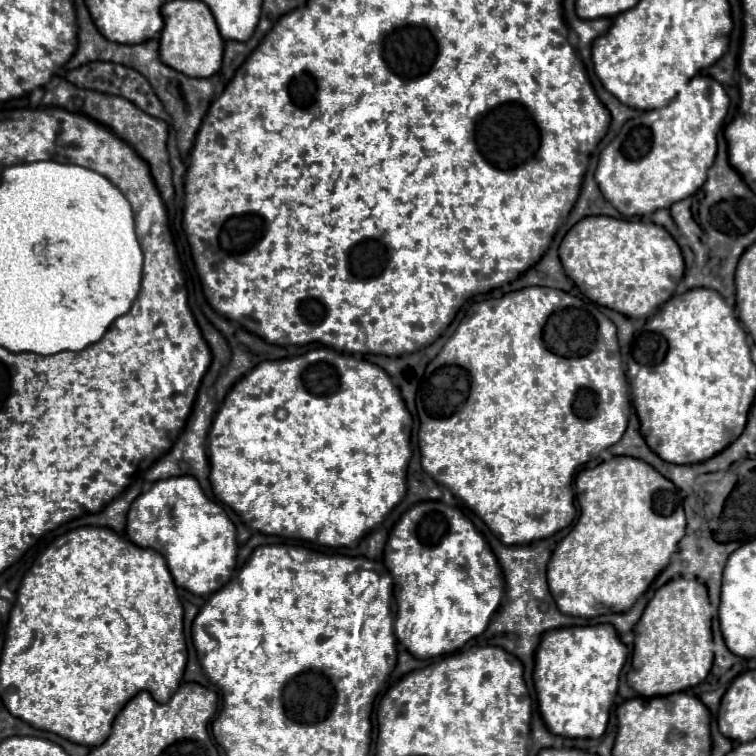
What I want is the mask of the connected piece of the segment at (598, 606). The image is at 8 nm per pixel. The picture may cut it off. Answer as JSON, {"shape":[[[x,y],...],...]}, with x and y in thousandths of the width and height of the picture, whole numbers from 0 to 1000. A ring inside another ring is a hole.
{"shape":[[[813,603],[787,619],[774,619],[763,627],[763,635],[761,635],[761,648],[763,648],[763,664],[766,664],[766,688],[763,693],[758,696],[758,701],[753,704],[753,709],[747,709],[739,722],[734,725],[729,741],[726,741],[726,749],[724,749],[724,770],[726,770],[726,780],[737,796],[737,804],[745,810],[745,812],[753,812],[753,815],[766,815],[766,817],[787,817],[787,815],[795,815],[795,812],[803,812],[803,810],[827,810],[832,807],[840,794],[858,778],[858,772],[872,762],[872,757],[885,746],[888,741],[888,733],[896,728],[896,720],[898,714],[903,712],[906,706],[906,677],[903,677],[903,667],[896,656],[896,643],[882,635],[880,630],[874,630],[869,622],[864,622],[864,616],[858,616],[856,611],[851,608],[843,608],[843,606],[835,606],[835,603]]]}

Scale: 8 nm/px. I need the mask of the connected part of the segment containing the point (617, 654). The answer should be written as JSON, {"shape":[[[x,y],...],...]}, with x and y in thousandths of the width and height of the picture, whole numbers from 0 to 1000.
{"shape":[[[808,825],[729,833],[716,844],[705,889],[713,939],[726,968],[747,976],[792,976],[806,952],[829,857]]]}

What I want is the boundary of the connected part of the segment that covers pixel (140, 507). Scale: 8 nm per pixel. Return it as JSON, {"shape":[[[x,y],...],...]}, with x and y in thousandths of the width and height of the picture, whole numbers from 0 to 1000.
{"shape":[[[234,630],[205,638],[197,651],[179,659],[168,680],[168,712],[187,725],[202,725],[224,749],[234,775],[271,788],[292,780],[311,754],[311,696],[298,675],[276,661],[255,630]]]}

